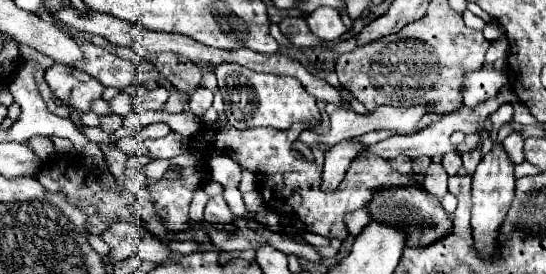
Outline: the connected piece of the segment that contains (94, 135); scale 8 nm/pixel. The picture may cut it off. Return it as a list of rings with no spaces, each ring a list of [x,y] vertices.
[[[80,127],[82,133],[86,133],[86,137],[92,141],[92,143],[110,143],[110,145],[116,145],[116,141],[112,141],[108,137],[108,133],[104,133],[100,127]]]

